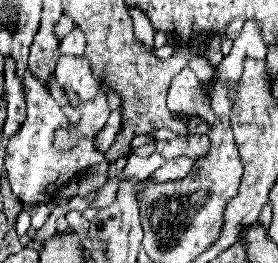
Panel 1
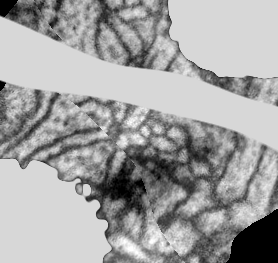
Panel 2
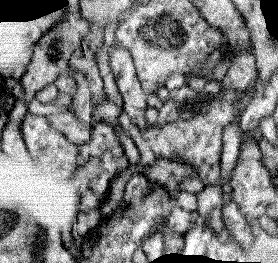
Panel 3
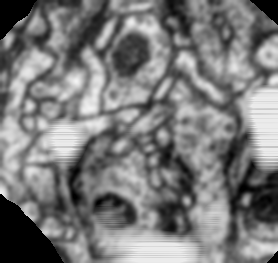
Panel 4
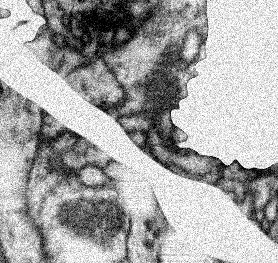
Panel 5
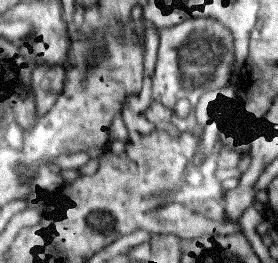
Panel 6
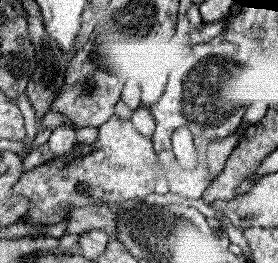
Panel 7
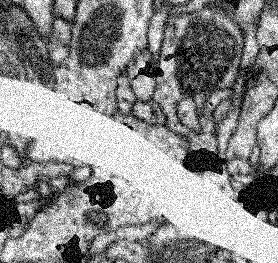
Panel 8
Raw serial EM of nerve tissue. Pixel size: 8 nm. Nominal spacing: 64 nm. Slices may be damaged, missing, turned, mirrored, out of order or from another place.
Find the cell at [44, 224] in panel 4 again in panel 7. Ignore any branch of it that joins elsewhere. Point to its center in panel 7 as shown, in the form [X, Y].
[95, 243]

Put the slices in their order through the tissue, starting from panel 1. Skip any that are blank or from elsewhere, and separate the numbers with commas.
1, 5, 2, 3, 4, 6, 8, 7

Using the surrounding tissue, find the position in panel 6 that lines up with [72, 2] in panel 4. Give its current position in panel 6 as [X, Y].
[276, 64]

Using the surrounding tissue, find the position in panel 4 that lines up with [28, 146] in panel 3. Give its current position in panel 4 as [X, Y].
[43, 71]

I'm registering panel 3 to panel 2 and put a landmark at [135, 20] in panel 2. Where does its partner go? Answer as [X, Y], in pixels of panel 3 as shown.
[77, 90]

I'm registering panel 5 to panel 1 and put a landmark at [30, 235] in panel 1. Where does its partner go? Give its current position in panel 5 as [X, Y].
[261, 218]

